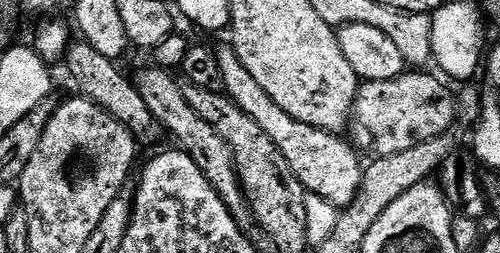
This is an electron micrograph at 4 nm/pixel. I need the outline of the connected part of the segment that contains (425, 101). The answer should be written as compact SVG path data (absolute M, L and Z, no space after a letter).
M405 73L397 79L390 81L367 81L359 84L356 92L356 100L352 102L352 114L350 116L350 131L356 134L354 143L357 148L369 147L373 156L389 155L390 153L402 153L402 149L410 149L422 141L430 141L439 135L449 134L453 130L452 122L458 119L458 99L444 83L439 83L432 75L420 75L424 73Z

